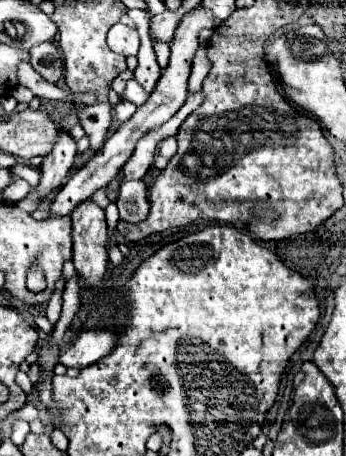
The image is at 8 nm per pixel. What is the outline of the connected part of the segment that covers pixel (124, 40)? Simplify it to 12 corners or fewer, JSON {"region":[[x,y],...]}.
{"region":[[117,22],[107,34],[113,52],[135,56],[139,34],[135,28]]}

